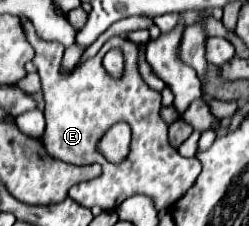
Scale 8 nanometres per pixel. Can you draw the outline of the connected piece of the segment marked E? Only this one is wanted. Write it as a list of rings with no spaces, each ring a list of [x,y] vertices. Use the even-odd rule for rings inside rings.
[[[20,16],[20,22],[24,26],[28,42],[36,50],[32,64],[38,68],[46,100],[44,108],[46,130],[42,134],[42,142],[48,154],[74,166],[90,166],[90,164],[102,166],[100,176],[88,182],[78,182],[76,186],[70,188],[68,196],[80,206],[86,208],[100,206],[102,210],[116,210],[120,202],[136,194],[150,196],[156,204],[178,202],[184,196],[184,192],[188,192],[188,188],[196,182],[200,174],[200,162],[196,158],[182,158],[178,150],[168,142],[168,124],[160,116],[162,96],[144,82],[138,70],[140,48],[132,42],[126,42],[120,36],[110,38],[94,58],[88,58],[76,68],[64,72],[62,70],[64,46],[60,46],[58,42],[44,42],[42,38],[38,38],[38,34],[34,34],[36,30],[30,18]],[[110,48],[122,48],[124,52],[126,66],[124,76],[120,80],[114,80],[102,68],[102,58]],[[120,120],[132,126],[132,150],[126,162],[110,164],[104,158],[96,158],[96,144],[102,138],[102,134]]]

